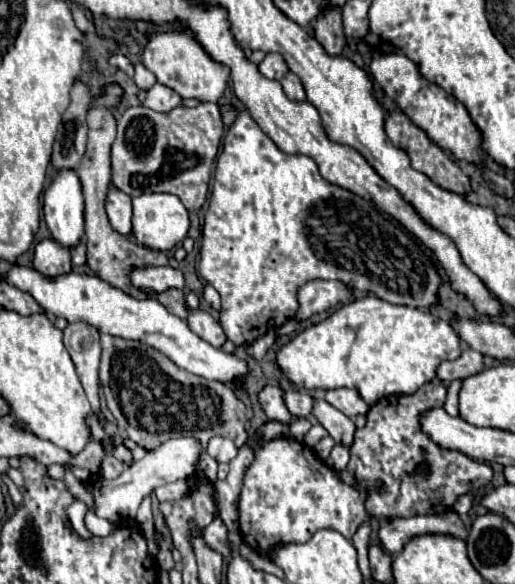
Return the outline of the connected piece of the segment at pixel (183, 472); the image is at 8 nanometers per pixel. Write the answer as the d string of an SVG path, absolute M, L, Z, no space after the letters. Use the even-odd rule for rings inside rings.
M181 437L181 439L169 439L155 451L147 451L147 455L131 463L117 479L103 479L93 485L93 495L95 495L95 515L103 517L107 521L119 523L125 519L135 519L135 513L141 505L141 501L151 495L151 491L159 485L173 483L177 479L187 479L189 475L195 473L195 461L199 459L199 443L191 437Z

